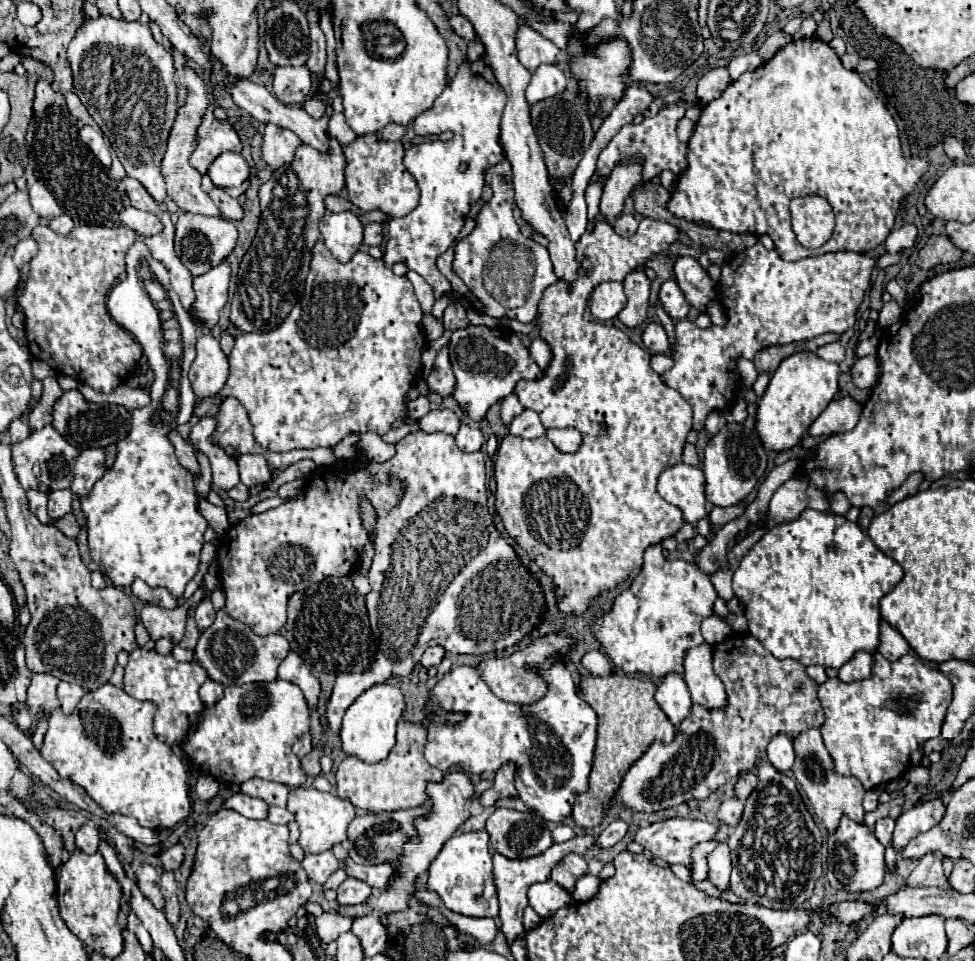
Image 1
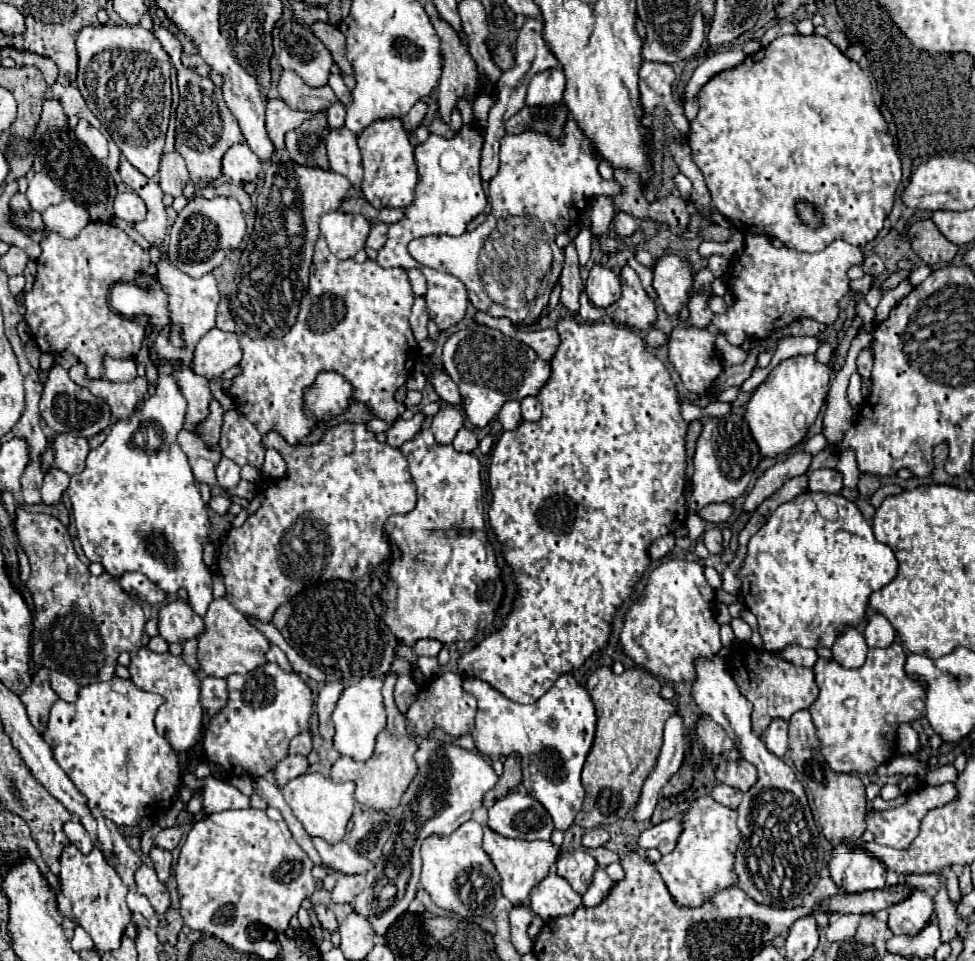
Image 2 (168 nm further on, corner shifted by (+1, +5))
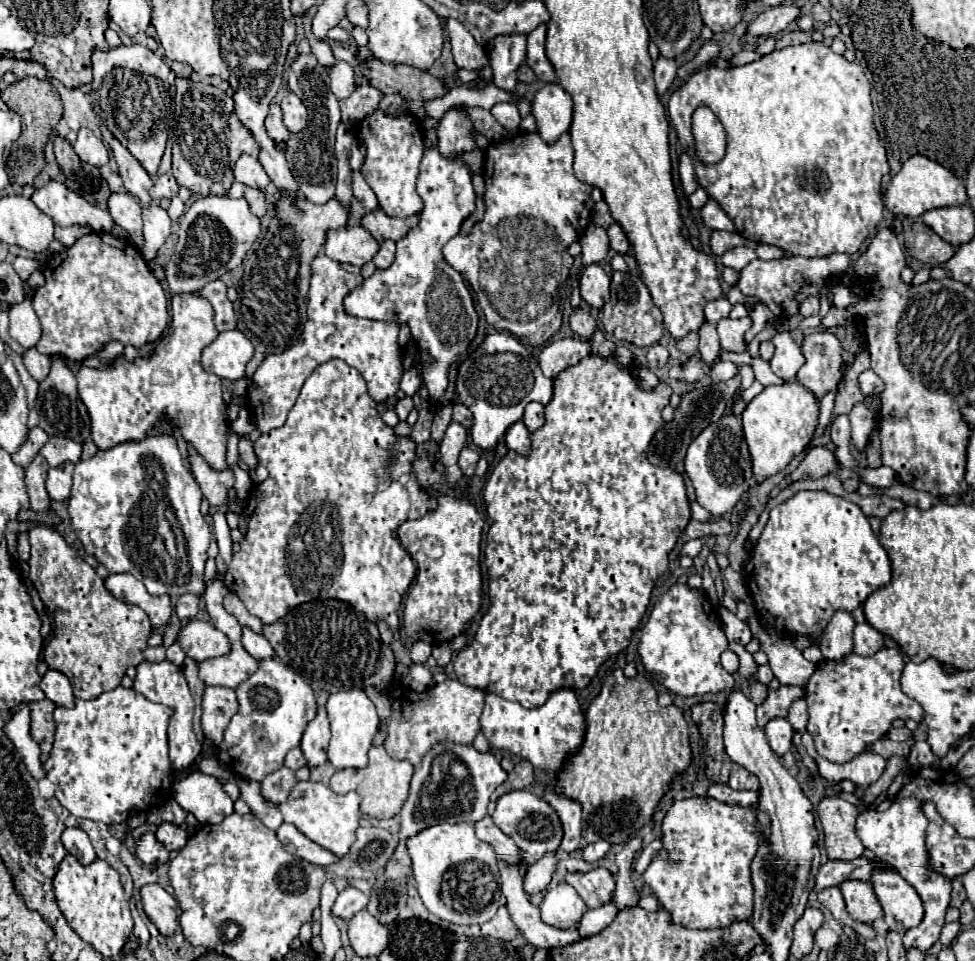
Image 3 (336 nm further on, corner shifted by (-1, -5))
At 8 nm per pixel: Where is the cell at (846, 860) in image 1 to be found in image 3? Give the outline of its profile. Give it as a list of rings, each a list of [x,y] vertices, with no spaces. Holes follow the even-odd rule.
[[[844,881],[840,883],[840,891],[844,895],[848,913],[856,921],[872,925],[874,919],[882,917],[880,901],[876,901],[876,893],[868,881]]]

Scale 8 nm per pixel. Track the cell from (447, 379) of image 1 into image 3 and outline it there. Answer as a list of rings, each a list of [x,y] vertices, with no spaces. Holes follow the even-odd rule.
[[[454,403],[454,415],[452,415],[452,419],[458,421],[458,423],[462,423],[464,427],[472,425],[472,413],[462,403]]]

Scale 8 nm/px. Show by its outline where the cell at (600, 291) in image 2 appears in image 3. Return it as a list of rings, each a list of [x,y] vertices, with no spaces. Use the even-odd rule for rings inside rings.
[[[588,265],[580,277],[580,295],[590,305],[600,309],[604,301],[608,301],[610,293],[610,277],[600,265]]]

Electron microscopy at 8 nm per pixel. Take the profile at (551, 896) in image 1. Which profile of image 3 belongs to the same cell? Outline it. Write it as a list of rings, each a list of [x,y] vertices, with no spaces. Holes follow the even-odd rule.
[[[562,881],[556,887],[550,887],[546,891],[540,903],[540,917],[546,925],[558,929],[576,929],[586,909],[588,907],[580,899],[576,889]]]

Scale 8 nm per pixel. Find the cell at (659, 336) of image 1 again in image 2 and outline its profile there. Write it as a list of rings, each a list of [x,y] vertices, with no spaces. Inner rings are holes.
[[[650,329],[646,335],[646,343],[648,343],[648,347],[660,347],[660,345],[668,343],[668,337],[660,329]]]

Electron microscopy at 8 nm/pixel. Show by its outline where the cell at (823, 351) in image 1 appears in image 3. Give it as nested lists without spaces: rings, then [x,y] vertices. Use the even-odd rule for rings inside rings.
[[[782,331],[782,333],[776,333],[774,343],[778,341],[778,347],[782,349],[776,349],[770,365],[772,365],[772,371],[784,379],[784,381],[790,381],[796,377],[798,369],[804,365],[804,355],[802,355],[802,349],[800,345],[794,341],[792,333],[790,331]]]

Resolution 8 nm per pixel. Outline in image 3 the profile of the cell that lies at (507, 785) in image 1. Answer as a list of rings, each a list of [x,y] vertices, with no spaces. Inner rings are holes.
[[[518,761],[514,765],[514,771],[508,775],[508,779],[496,787],[496,791],[492,793],[490,797],[490,807],[496,803],[496,799],[500,799],[504,793],[510,793],[510,791],[518,791],[518,789],[524,789],[528,787],[530,783],[534,781],[534,769],[528,761]]]

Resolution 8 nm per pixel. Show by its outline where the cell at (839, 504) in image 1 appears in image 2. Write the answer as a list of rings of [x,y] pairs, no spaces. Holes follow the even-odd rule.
[[[819,469],[808,472],[808,490],[821,493],[840,493],[843,487],[842,473],[835,469]]]

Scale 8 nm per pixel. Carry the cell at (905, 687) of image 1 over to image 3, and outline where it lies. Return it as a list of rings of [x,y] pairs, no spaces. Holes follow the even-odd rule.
[[[880,649],[870,657],[852,653],[842,663],[820,661],[814,675],[806,685],[808,703],[808,733],[814,739],[818,755],[832,763],[846,763],[860,753],[868,751],[868,745],[882,739],[896,719],[920,721],[924,709],[908,699],[900,689],[900,677],[904,669],[904,657],[898,649]]]

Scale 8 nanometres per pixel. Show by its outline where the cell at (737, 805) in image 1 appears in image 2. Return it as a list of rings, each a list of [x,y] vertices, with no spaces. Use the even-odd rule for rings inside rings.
[[[718,783],[718,785],[714,787],[714,791],[712,791],[712,797],[714,797],[718,803],[736,809],[736,807],[740,805],[740,801],[742,801],[742,791],[740,791],[740,789],[734,789],[734,787],[730,787],[730,785]]]

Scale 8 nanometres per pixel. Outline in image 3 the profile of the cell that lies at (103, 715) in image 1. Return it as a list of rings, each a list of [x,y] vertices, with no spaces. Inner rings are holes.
[[[122,685],[102,693],[98,699],[92,701],[76,699],[74,709],[56,707],[54,711],[56,737],[48,761],[44,763],[48,779],[56,787],[56,799],[72,815],[92,819],[104,825],[126,823],[126,819],[132,813],[148,811],[152,805],[168,801],[172,797],[172,779],[170,779],[172,767],[166,743],[166,727],[170,715],[172,709],[168,709],[166,705],[152,703],[144,695]]]

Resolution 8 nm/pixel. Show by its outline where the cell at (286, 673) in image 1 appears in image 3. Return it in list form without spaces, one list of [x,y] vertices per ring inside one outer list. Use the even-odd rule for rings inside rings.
[[[244,627],[242,631],[242,645],[254,659],[268,659],[268,657],[276,659],[276,651],[272,649],[272,645],[262,635],[250,631],[248,627]]]

